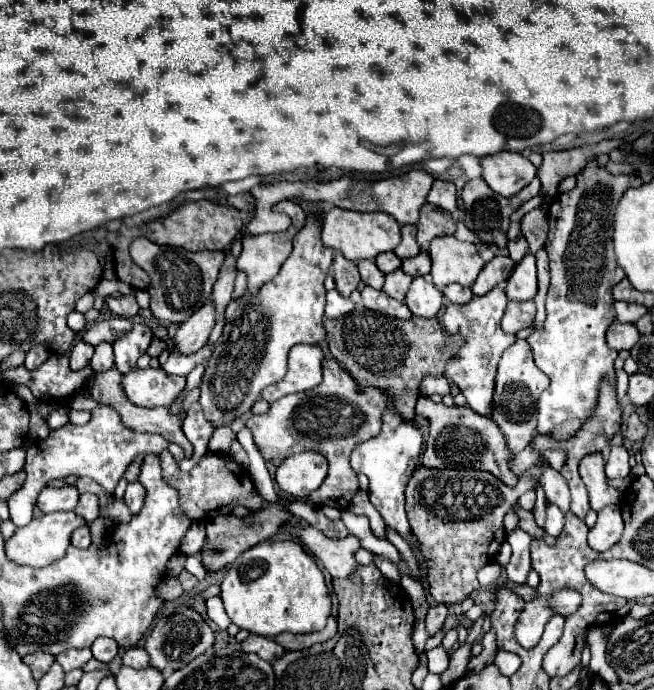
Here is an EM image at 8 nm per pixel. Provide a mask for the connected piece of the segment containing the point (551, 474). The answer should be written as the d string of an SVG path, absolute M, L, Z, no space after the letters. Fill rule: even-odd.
M540 466L540 486L546 492L546 498L556 504L562 512L568 512L570 508L570 490L566 480L552 468L552 466Z

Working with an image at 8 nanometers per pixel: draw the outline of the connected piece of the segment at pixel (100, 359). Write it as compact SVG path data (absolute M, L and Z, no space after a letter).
M106 342L106 344L98 344L96 346L96 352L90 360L90 366L96 370L96 372L104 372L108 368L114 366L114 356L112 356L112 346Z

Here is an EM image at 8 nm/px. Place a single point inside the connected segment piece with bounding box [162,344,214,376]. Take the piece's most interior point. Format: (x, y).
(177, 364)

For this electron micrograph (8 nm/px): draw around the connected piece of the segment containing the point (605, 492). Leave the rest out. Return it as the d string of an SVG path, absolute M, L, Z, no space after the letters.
M600 452L588 454L580 462L580 476L588 488L590 496L590 508L602 510L608 504L620 504L624 492L618 492L618 488L608 486L608 478L604 474L604 456Z

